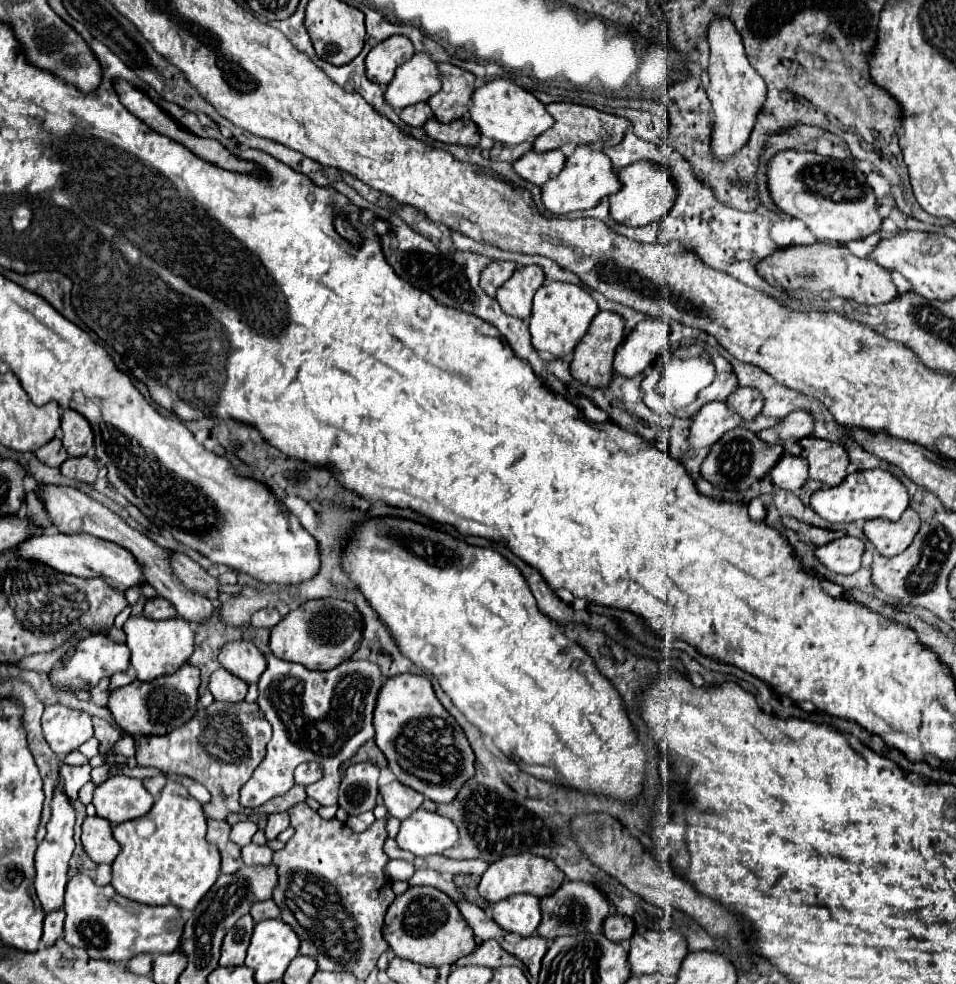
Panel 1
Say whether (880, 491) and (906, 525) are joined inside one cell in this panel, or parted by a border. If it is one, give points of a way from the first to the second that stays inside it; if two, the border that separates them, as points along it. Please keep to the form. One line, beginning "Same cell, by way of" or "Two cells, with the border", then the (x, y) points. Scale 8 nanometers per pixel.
Two cells, with the border (861, 524), (867, 520), (877, 518), (897, 521), (902, 516), (902, 513), (909, 508)

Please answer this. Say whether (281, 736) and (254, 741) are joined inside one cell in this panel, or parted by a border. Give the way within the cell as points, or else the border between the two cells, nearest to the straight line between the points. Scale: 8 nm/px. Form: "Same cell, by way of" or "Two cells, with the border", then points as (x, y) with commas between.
Two cells, with the border (239, 794), (244, 783), (248, 782), (254, 769), (264, 759), (267, 744), (272, 738), (271, 725), (264, 717), (264, 714), (261, 714), (256, 702)

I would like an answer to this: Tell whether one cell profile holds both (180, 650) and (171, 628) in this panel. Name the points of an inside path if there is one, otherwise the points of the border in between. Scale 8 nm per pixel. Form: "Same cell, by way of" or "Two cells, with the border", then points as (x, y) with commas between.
Same cell, by way of (177, 647)

